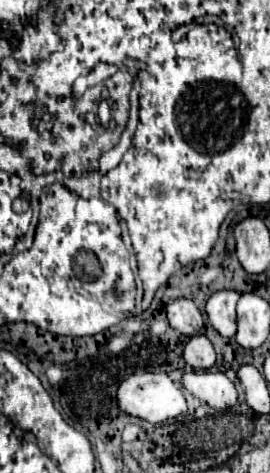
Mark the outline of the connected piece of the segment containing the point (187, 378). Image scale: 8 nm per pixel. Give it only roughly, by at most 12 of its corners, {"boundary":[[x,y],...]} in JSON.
{"boundary":[[190,371],[182,387],[216,411],[232,407],[238,393],[222,373]]}

